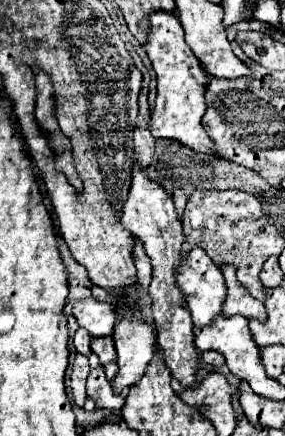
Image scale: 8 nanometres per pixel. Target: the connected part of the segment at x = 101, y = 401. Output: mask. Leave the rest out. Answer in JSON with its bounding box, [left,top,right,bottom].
[87,365,125,411]

